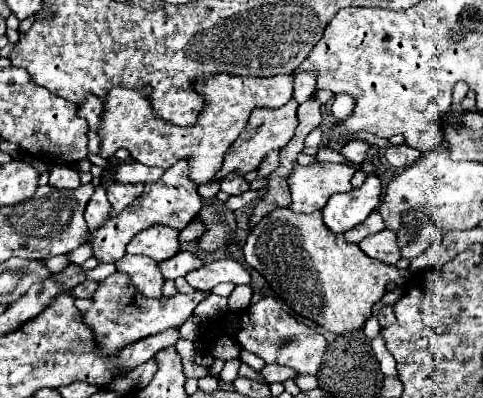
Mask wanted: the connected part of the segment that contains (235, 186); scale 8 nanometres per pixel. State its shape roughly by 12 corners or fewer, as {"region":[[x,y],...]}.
{"region":[[227,176],[221,190],[227,194],[243,194],[249,188],[245,176]]}

